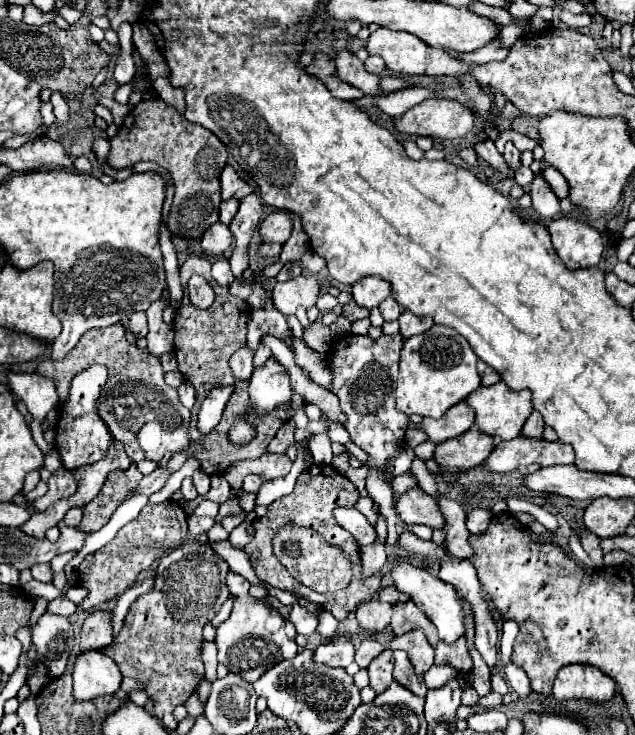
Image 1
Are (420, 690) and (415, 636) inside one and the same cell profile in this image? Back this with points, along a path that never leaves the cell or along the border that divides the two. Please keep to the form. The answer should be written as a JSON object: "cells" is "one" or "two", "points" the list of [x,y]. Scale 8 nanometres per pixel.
{"cells":"two","points":[[393,649],[400,649],[406,652],[408,658],[412,661],[412,664],[414,665],[415,671],[419,675],[423,675]]}

